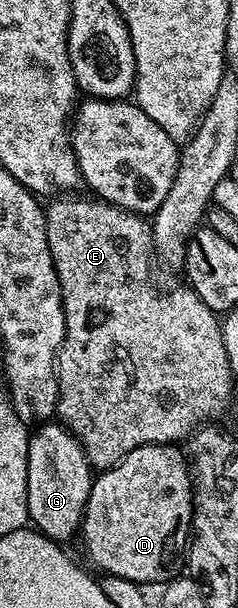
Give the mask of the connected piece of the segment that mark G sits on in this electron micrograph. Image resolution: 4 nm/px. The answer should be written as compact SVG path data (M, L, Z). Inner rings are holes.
M38 425L28 442L28 514L30 523L58 542L78 535L93 481L93 467L80 440L64 425Z

